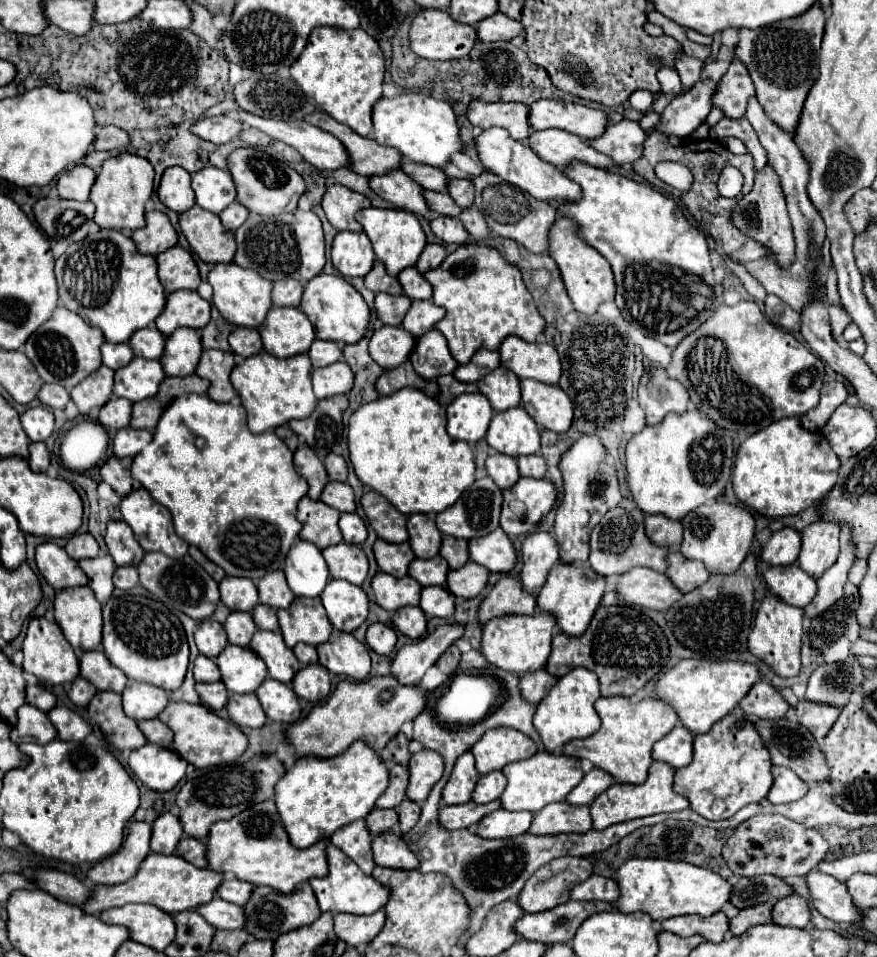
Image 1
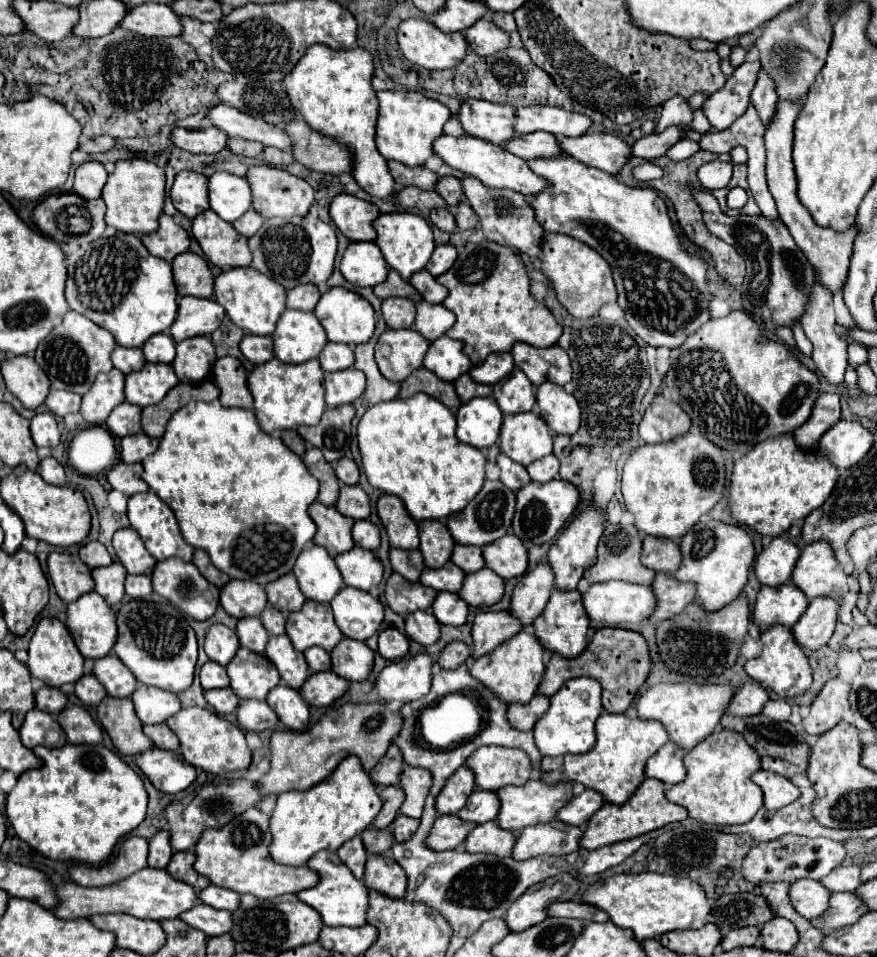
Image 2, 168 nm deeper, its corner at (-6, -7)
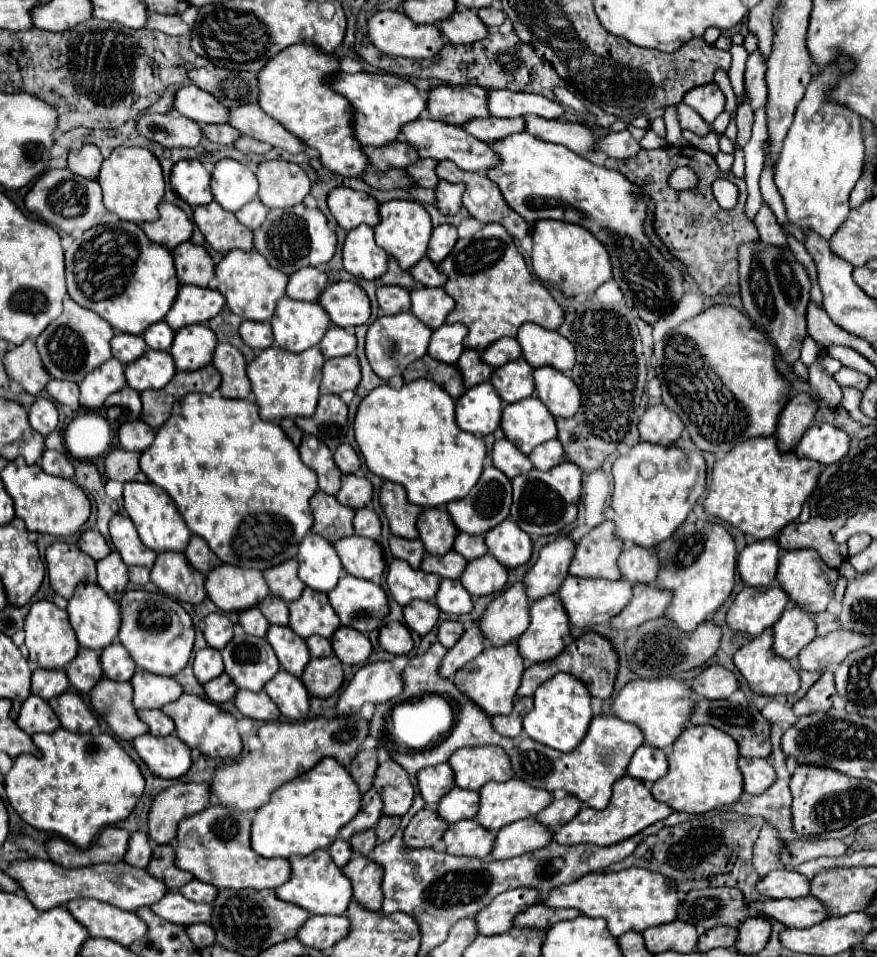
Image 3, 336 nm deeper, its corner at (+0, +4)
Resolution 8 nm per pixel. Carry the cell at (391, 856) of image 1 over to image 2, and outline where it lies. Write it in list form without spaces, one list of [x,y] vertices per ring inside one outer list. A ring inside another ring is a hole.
[[[371,854],[367,858],[363,884],[369,890],[385,894],[387,898],[403,898],[407,890],[405,872],[397,862],[393,862],[393,858],[389,858],[389,854]]]

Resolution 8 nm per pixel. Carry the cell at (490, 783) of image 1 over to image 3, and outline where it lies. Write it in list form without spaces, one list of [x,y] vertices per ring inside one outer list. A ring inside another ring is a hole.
[[[453,787],[453,791],[449,791],[439,801],[437,807],[437,813],[449,823],[457,823],[461,819],[475,819],[477,811],[479,811],[479,793],[459,787]]]

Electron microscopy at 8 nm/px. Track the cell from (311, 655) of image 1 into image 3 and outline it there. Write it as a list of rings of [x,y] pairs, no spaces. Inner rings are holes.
[[[319,635],[309,637],[309,639],[307,639],[307,647],[309,647],[309,651],[311,651],[311,657],[327,657],[327,655],[333,655],[329,639],[319,637]]]

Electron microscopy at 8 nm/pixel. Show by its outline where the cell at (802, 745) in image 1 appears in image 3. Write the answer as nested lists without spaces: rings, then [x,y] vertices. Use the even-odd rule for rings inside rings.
[[[697,699],[695,703],[695,711],[691,715],[691,723],[695,725],[713,725],[723,729],[727,735],[731,735],[737,745],[739,745],[739,753],[743,757],[763,757],[767,759],[771,755],[771,723],[767,719],[763,719],[761,711],[753,705],[739,705],[739,703],[731,703],[727,699]]]

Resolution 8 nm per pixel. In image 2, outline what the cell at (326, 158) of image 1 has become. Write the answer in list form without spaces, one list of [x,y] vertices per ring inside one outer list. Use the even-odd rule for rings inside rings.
[[[221,102],[215,104],[205,114],[205,118],[215,128],[223,130],[229,138],[239,136],[239,138],[245,138],[245,140],[257,140],[263,146],[275,146],[275,148],[281,148],[281,150],[289,150],[289,146],[291,146],[289,136],[279,126],[267,124],[261,118],[253,118],[253,116],[243,114],[243,112],[231,108],[227,104],[221,104]]]

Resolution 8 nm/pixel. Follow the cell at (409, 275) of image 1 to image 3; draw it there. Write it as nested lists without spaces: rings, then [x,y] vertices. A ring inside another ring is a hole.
[[[423,257],[419,263],[415,263],[411,269],[409,269],[411,277],[419,283],[423,283],[425,287],[443,287],[443,283],[447,281],[447,277],[431,263],[431,259]]]

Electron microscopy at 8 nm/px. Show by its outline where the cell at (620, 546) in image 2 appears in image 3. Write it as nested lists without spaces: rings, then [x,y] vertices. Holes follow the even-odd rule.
[[[605,521],[591,529],[579,543],[571,561],[569,573],[575,577],[605,577],[621,579],[617,559],[623,551],[623,543],[615,535],[615,523]]]

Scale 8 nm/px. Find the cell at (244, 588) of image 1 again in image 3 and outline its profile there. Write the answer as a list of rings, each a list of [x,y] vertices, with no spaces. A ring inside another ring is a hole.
[[[219,565],[207,575],[207,597],[221,611],[243,611],[255,607],[269,595],[269,587],[261,571],[241,569],[235,565]]]

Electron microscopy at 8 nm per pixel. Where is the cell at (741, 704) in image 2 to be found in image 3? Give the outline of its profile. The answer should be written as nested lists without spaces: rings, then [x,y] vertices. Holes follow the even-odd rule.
[[[713,665],[695,677],[691,681],[691,687],[701,697],[727,699],[731,693],[735,693],[739,689],[739,681],[737,681],[735,673],[731,673],[729,669]]]

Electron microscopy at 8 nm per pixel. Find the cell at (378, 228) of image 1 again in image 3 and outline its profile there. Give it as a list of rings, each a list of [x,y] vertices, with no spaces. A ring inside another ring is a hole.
[[[387,201],[379,205],[379,225],[375,227],[375,241],[381,249],[385,249],[391,257],[395,257],[399,261],[399,267],[403,271],[411,269],[419,259],[425,257],[427,251],[427,243],[431,237],[431,219],[429,213],[425,211],[425,207],[417,201]]]

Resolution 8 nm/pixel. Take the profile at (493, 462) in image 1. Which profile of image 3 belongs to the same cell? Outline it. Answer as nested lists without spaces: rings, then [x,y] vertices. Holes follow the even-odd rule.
[[[499,439],[493,445],[493,463],[499,471],[503,471],[509,479],[515,479],[517,475],[527,473],[533,465],[527,455],[523,455],[511,441]]]

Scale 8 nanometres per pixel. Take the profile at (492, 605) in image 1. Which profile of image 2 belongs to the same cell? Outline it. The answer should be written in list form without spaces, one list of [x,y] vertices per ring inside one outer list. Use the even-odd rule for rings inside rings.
[[[479,612],[473,622],[473,658],[481,658],[521,632],[519,620],[509,612]]]

